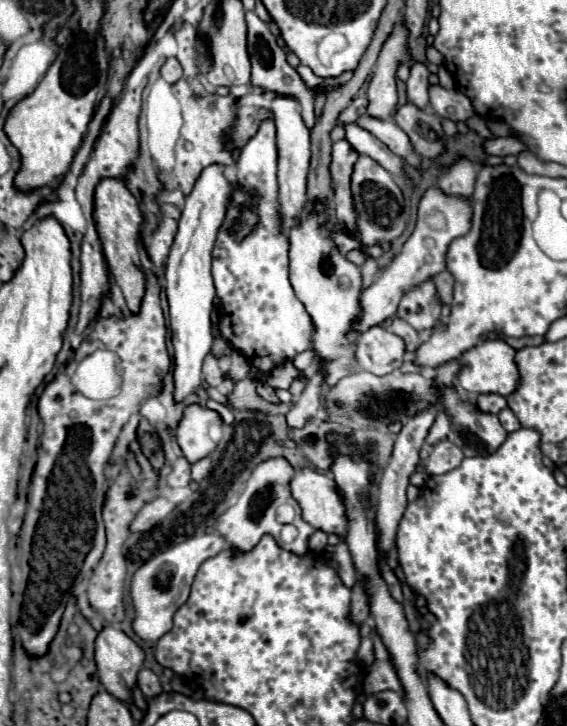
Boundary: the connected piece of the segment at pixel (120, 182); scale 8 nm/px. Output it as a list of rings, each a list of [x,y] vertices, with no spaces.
[[[102,179],[96,185],[96,195],[94,195],[94,223],[106,253],[106,259],[110,263],[112,275],[122,289],[128,309],[132,313],[138,313],[140,301],[144,297],[144,273],[142,273],[142,263],[138,257],[138,247],[136,241],[140,239],[140,225],[142,225],[142,211],[138,205],[138,199],[130,193],[126,187],[124,179]]]

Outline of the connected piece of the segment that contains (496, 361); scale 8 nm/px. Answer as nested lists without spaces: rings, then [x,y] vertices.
[[[488,339],[488,341],[474,345],[458,359],[458,365],[460,365],[460,371],[456,377],[458,385],[470,393],[498,393],[498,395],[508,397],[516,389],[516,383],[518,383],[514,355],[516,355],[516,351],[502,339],[498,339],[498,341]]]

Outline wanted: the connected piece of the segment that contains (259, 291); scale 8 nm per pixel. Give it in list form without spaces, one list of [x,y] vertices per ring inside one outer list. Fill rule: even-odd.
[[[272,117],[260,123],[258,133],[246,143],[238,155],[238,189],[232,197],[224,225],[218,233],[212,253],[212,277],[216,295],[220,297],[220,333],[230,347],[242,351],[252,369],[264,377],[272,367],[294,359],[298,353],[312,345],[312,319],[304,305],[296,299],[288,281],[288,237],[278,219],[276,201],[276,129]],[[256,189],[260,201],[256,213],[260,215],[260,227],[248,235],[248,239],[236,243],[232,239],[230,225],[240,217],[240,207],[246,205],[246,191]]]

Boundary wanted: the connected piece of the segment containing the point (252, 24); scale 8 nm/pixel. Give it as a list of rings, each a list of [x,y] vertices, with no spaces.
[[[246,11],[246,25],[248,25],[248,53],[250,53],[250,63],[252,63],[252,85],[262,87],[266,91],[280,93],[280,95],[296,97],[300,101],[300,105],[302,105],[306,127],[312,129],[314,123],[316,123],[316,115],[314,115],[314,91],[300,79],[300,75],[296,73],[296,69],[288,65],[284,49],[278,45],[276,37],[270,33],[268,25],[262,19],[258,19],[258,15],[254,11]]]

